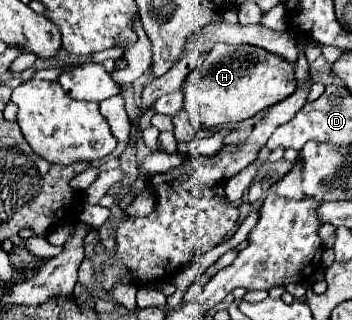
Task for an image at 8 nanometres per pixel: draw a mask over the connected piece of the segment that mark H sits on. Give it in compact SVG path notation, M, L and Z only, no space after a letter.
M216 44L204 66L190 72L184 82L184 108L194 129L212 129L222 124L236 124L248 120L288 98L296 90L294 66L280 56L260 48L246 50L244 46Z

